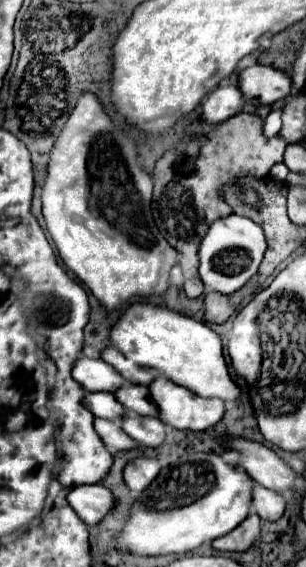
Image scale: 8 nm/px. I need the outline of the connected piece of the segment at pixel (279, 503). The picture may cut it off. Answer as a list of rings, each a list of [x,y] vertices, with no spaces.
[[[255,485],[251,507],[263,521],[277,521],[285,511],[285,499],[277,491]]]

